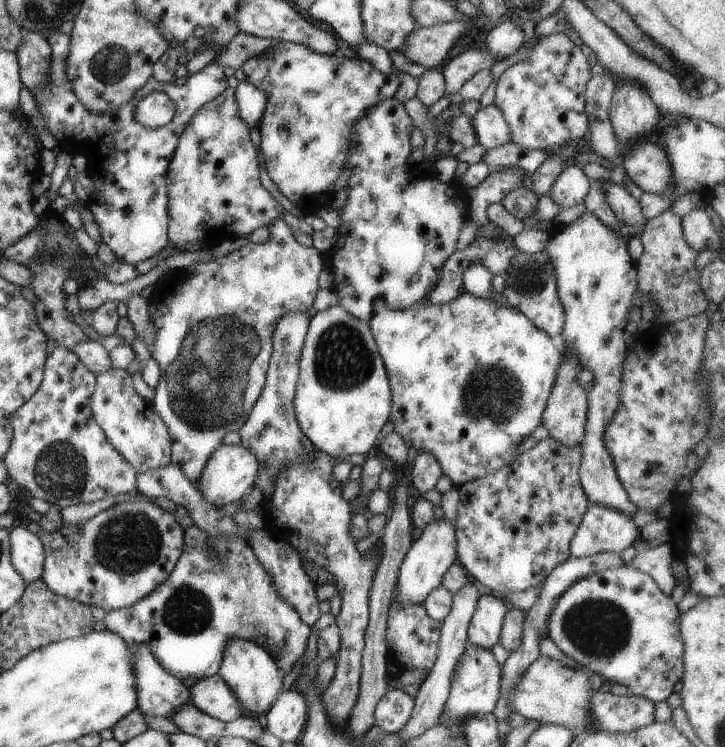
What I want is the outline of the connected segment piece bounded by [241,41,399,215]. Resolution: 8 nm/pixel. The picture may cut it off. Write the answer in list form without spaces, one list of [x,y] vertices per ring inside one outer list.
[[[278,41],[243,62],[241,69],[248,82],[267,94],[265,113],[259,131],[259,150],[265,159],[265,170],[269,179],[296,208],[306,215],[331,204],[341,184],[341,170],[348,150],[348,137],[357,118],[366,109],[382,99],[394,96],[399,80],[396,74],[383,75],[360,58],[337,58],[334,55],[316,54],[305,46],[290,41]]]

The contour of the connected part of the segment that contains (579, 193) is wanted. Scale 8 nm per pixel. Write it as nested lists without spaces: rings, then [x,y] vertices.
[[[572,163],[567,164],[564,170],[554,179],[548,195],[554,203],[562,208],[561,210],[564,210],[582,204],[590,182],[579,166],[574,166]]]

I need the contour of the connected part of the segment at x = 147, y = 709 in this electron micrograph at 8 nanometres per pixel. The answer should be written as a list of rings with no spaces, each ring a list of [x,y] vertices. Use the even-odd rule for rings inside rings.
[[[131,644],[129,646],[134,650],[136,709],[143,715],[151,716],[151,718],[165,718],[169,720],[176,714],[176,711],[183,709],[184,705],[191,704],[190,688],[183,686],[180,679],[163,670],[144,645]]]

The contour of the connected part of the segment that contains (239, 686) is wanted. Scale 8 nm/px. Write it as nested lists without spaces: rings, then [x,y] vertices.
[[[236,637],[226,640],[217,675],[233,692],[244,711],[242,716],[248,719],[257,719],[259,714],[265,713],[270,708],[278,698],[282,683],[282,673],[268,656],[268,652],[252,641]]]

